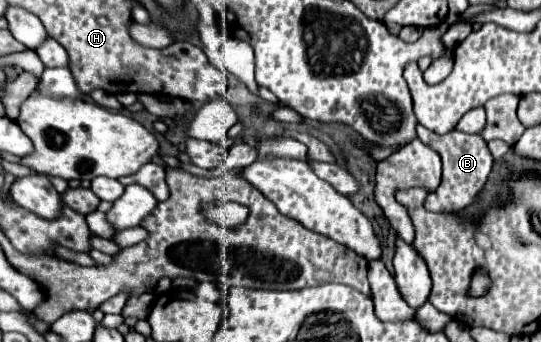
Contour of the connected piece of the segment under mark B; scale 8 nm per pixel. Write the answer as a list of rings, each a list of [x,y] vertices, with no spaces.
[[[423,125],[417,127],[417,137],[431,149],[435,149],[441,155],[443,161],[443,179],[439,189],[435,189],[427,201],[425,201],[425,209],[429,211],[437,211],[437,213],[457,213],[463,211],[467,205],[473,203],[475,195],[481,191],[481,187],[485,185],[491,167],[493,167],[493,157],[487,149],[487,143],[479,137],[479,135],[467,135],[463,131],[451,131],[447,135],[437,135],[429,129],[425,129]]]

